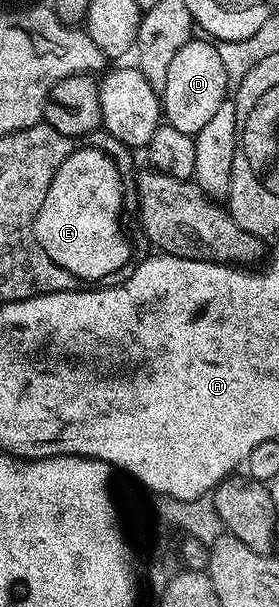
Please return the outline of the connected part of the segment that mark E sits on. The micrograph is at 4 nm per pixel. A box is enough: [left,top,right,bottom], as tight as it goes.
[34,147,131,284]

